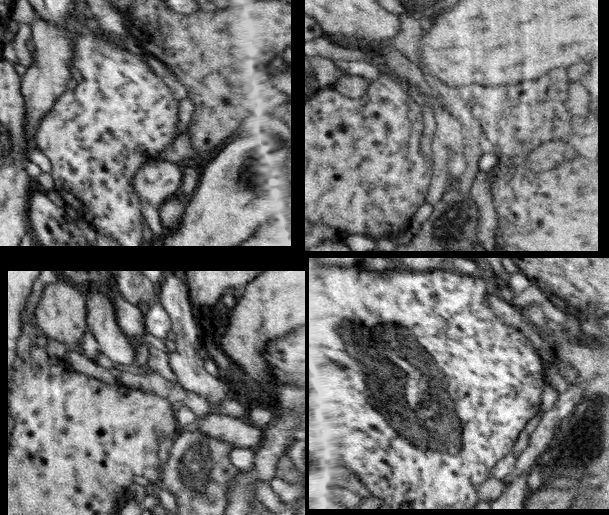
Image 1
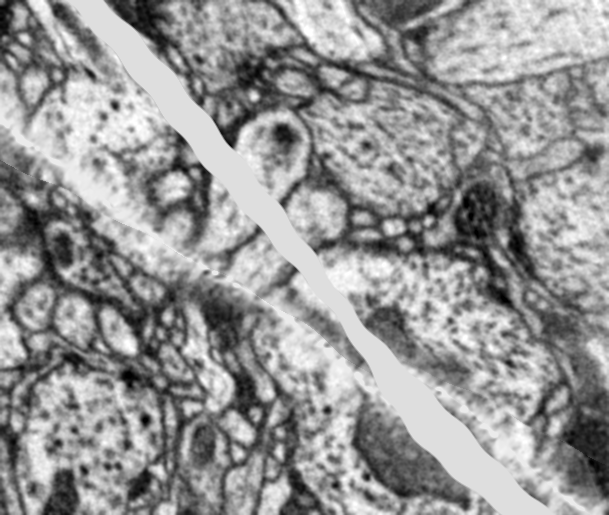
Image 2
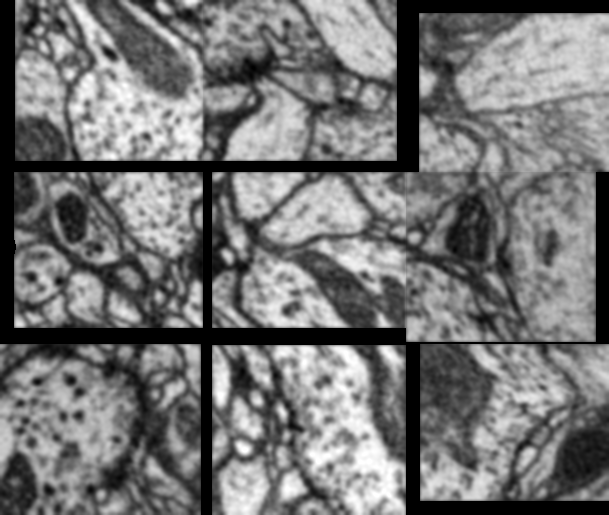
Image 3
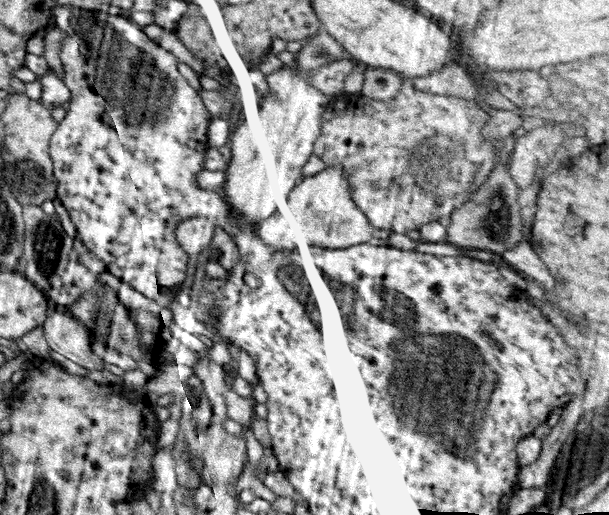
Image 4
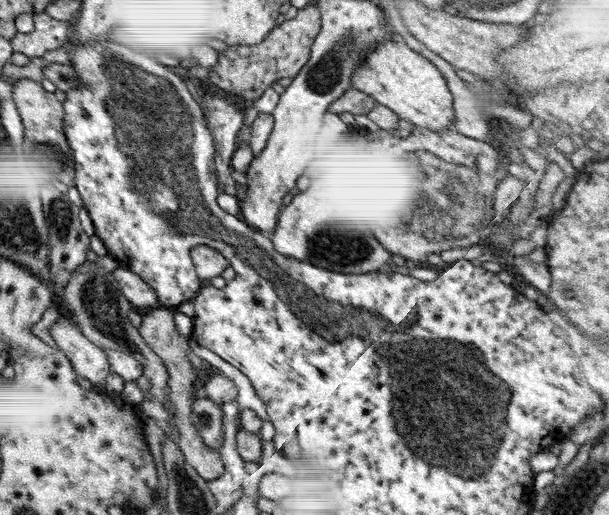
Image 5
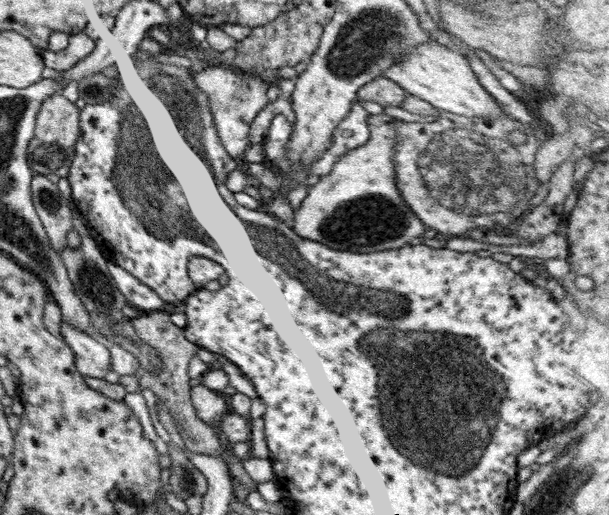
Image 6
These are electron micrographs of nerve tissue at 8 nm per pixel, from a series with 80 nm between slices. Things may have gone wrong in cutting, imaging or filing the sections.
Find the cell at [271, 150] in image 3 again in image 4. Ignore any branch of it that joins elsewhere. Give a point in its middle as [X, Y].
[283, 136]

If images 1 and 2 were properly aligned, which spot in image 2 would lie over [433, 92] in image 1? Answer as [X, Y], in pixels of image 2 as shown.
[429, 96]

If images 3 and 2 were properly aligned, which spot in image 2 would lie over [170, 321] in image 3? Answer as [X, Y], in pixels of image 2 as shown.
[173, 361]

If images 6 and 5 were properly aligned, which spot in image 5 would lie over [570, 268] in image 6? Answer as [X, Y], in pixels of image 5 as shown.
[556, 277]

